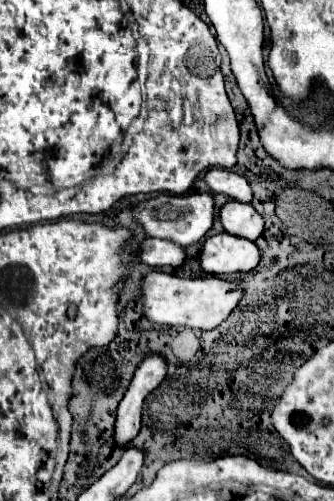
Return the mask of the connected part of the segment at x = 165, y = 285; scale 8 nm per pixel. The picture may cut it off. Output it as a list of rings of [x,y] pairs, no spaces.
[[[151,272],[143,280],[143,308],[151,322],[167,326],[189,326],[197,330],[215,330],[243,300],[243,286],[225,278],[179,278],[175,274]]]

